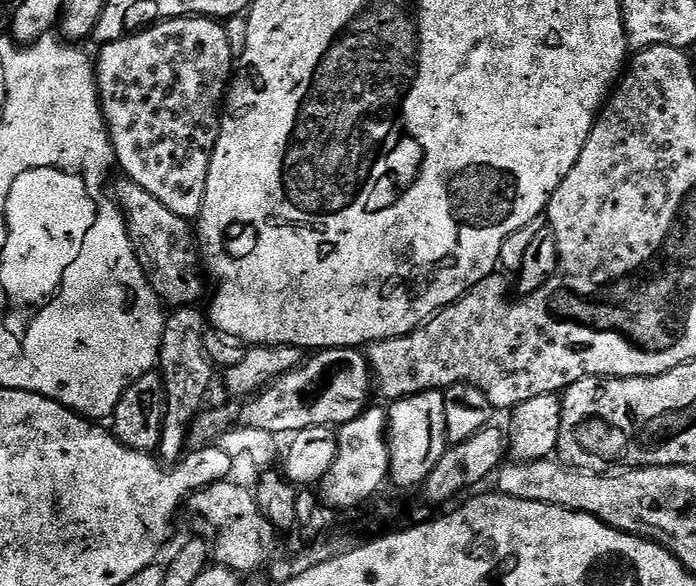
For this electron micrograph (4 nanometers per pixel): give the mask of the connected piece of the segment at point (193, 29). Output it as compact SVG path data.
M183 16L173 20L157 20L147 26L103 45L99 49L100 57L95 57L96 85L100 90L100 109L104 112L104 121L108 124L108 135L112 138L112 150L115 163L121 168L123 175L133 180L142 190L154 194L162 206L174 210L182 219L192 222L197 219L206 198L207 178L210 174L212 155L218 146L220 138L220 125L222 113L226 108L226 97L229 87L234 79L234 55L232 53L230 38L225 25L219 20L211 20L209 16Z

